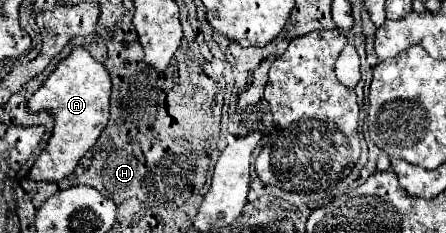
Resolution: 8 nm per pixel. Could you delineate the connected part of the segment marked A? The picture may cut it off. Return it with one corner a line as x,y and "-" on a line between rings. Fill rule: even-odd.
76,47
64,61
58,63
48,81
28,99
30,111
50,111
54,117
52,137
28,171
28,179
60,181
74,171
80,157
94,147
96,139
106,127
110,111
110,89
112,83
108,71
104,71
104,65
96,63
96,59
92,59
92,55
88,55
88,51
82,47

